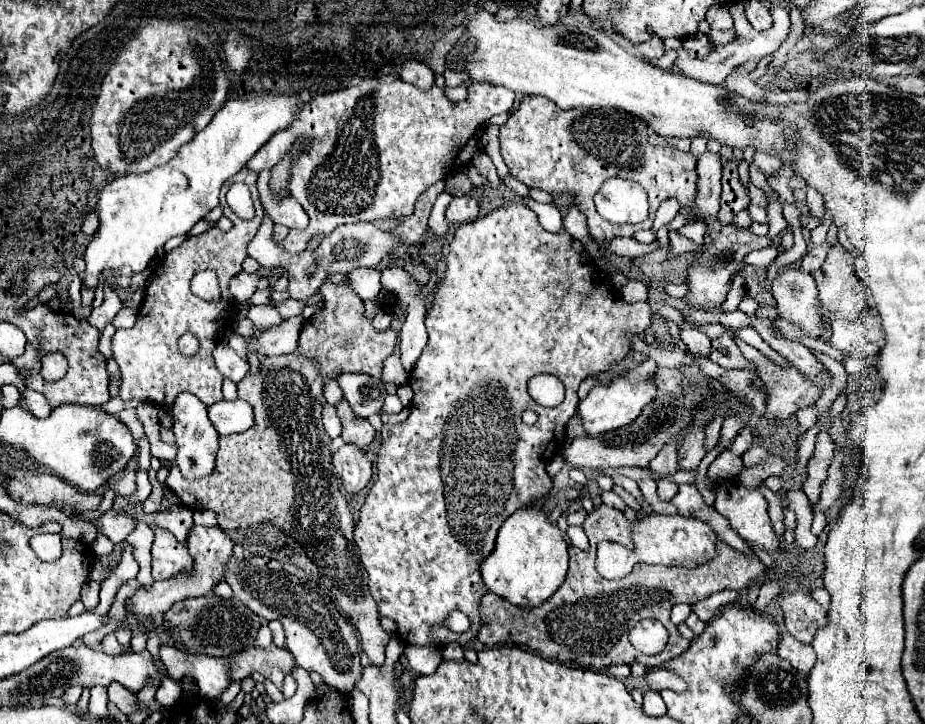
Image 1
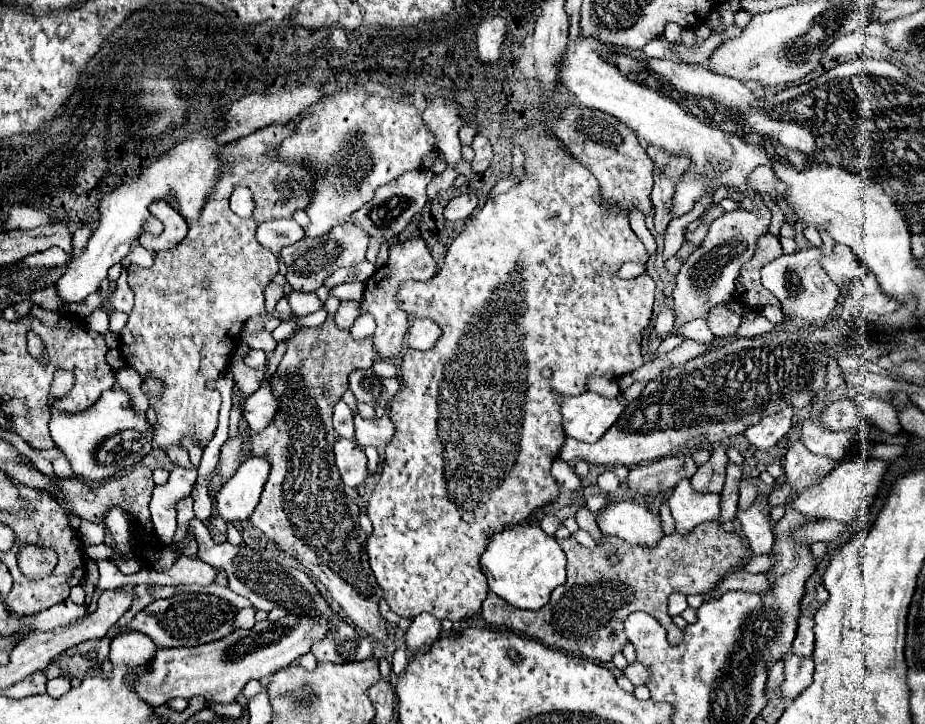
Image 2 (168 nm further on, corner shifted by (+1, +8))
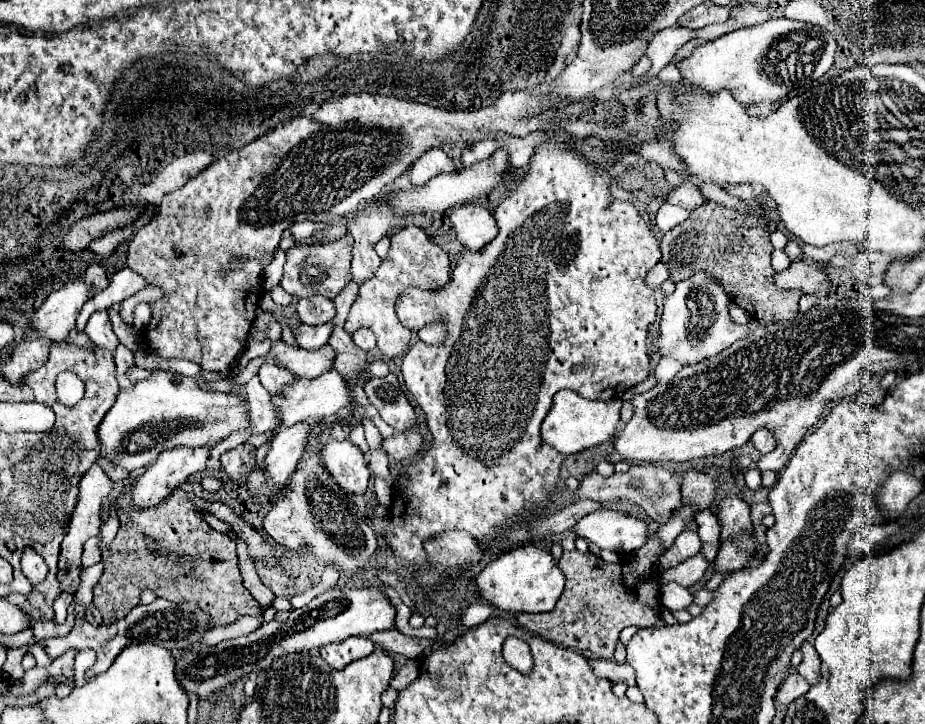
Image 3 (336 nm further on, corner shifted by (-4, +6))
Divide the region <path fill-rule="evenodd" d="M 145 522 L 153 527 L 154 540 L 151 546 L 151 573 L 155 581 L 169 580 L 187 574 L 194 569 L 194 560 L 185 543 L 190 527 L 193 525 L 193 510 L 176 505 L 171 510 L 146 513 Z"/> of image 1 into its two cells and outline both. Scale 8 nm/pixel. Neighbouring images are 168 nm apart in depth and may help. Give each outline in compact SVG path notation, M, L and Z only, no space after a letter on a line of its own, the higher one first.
M176 505L171 510L146 513L145 522L153 528L167 530L181 543L186 543L190 527L193 525L193 510L183 505Z
M155 527L153 531L155 537L151 546L151 573L154 580L169 580L191 572L194 569L194 560L185 543L178 542L173 534L162 528Z

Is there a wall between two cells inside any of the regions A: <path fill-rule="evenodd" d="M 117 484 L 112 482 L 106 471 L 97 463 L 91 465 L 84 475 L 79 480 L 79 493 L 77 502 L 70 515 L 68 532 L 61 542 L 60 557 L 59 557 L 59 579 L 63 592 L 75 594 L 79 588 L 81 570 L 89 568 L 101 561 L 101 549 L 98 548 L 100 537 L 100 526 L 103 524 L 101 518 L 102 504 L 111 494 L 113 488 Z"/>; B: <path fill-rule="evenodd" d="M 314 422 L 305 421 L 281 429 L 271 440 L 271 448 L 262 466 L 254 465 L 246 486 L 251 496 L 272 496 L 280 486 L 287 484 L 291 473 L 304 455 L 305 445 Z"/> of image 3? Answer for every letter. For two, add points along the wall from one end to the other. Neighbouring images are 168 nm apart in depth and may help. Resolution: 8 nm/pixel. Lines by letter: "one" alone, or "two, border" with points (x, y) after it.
A: two, border (98, 534), (92, 535), (82, 546), (79, 559), (79, 567), (81, 569)
B: one

